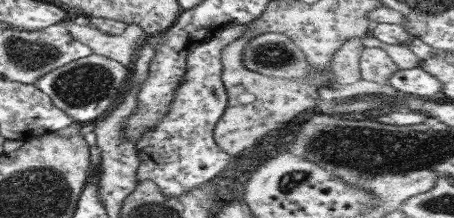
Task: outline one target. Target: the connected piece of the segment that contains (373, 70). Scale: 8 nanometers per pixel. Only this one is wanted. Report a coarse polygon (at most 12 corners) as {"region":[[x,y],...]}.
{"region":[[379,47],[364,48],[359,67],[364,80],[389,84],[398,69]]}

